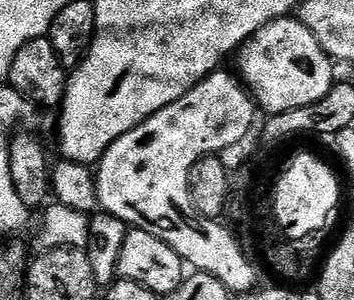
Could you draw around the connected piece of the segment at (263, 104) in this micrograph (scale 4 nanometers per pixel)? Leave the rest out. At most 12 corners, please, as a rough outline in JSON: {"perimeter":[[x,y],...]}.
{"perimeter":[[296,17],[240,48],[240,78],[269,115],[314,107],[334,60]]}

